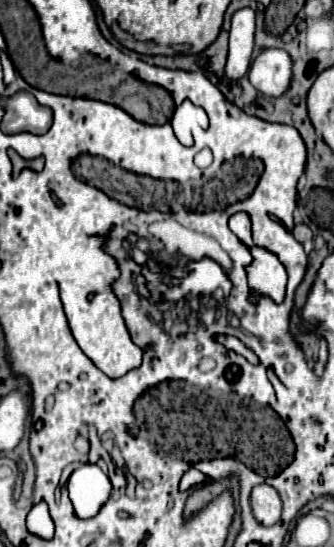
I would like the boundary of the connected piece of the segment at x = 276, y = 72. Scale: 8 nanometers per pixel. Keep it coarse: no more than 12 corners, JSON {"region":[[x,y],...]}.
{"region":[[265,49],[248,78],[264,96],[291,87],[293,59],[285,49]]}

